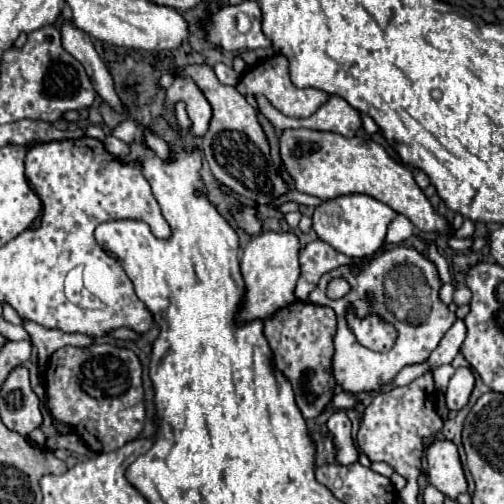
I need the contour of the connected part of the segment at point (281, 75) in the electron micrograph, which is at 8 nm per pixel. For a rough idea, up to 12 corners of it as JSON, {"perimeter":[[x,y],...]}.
{"perimeter":[[285,55],[241,77],[241,95],[265,95],[287,117],[309,117],[329,99],[289,79]]}

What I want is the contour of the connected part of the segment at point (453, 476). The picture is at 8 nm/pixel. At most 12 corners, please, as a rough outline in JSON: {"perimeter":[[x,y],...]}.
{"perimeter":[[451,441],[427,451],[429,483],[445,497],[467,491],[459,453]]}

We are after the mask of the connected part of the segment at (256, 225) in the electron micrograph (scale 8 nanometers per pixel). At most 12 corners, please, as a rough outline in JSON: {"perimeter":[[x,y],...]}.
{"perimeter":[[253,209],[237,213],[237,223],[249,235],[261,231]]}

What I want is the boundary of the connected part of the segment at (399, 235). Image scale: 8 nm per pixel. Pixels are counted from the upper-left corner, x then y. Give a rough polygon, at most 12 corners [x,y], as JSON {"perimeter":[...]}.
{"perimeter":[[398,214],[385,242],[400,244],[412,236],[413,224]]}

